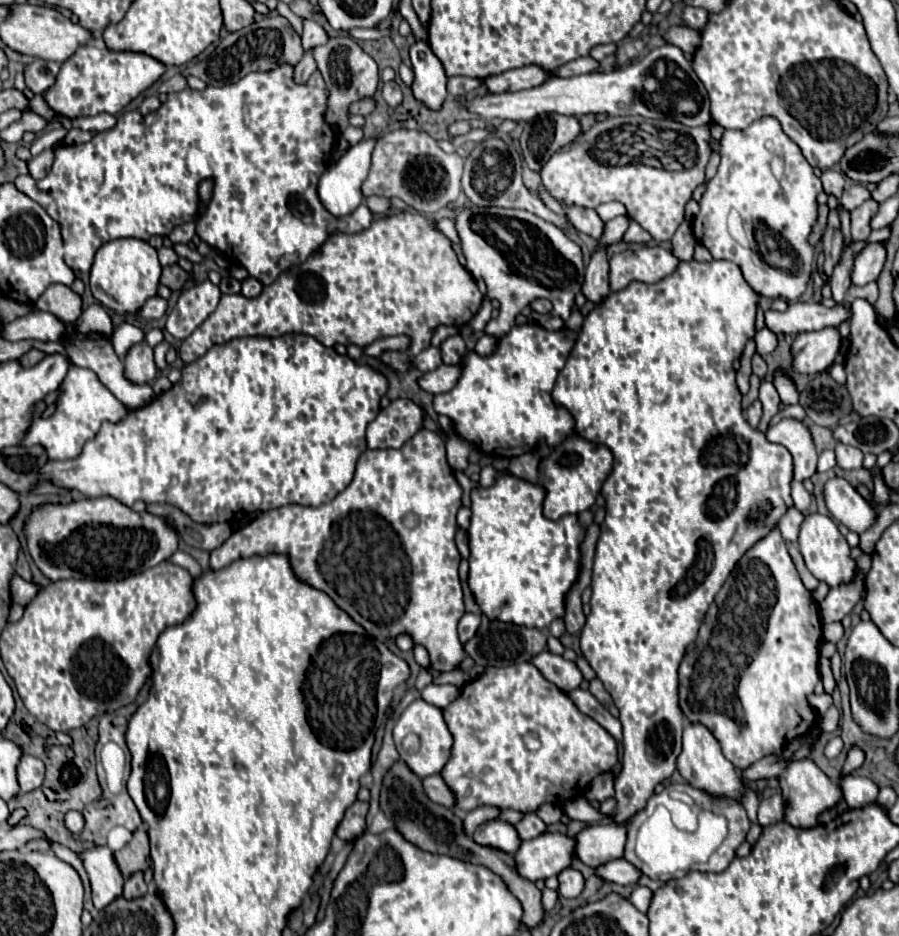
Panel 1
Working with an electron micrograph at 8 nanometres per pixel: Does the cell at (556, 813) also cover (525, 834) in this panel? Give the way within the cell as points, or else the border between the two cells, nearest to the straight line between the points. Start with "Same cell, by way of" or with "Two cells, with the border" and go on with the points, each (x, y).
Two cells, with the border (536, 813), (547, 825)

